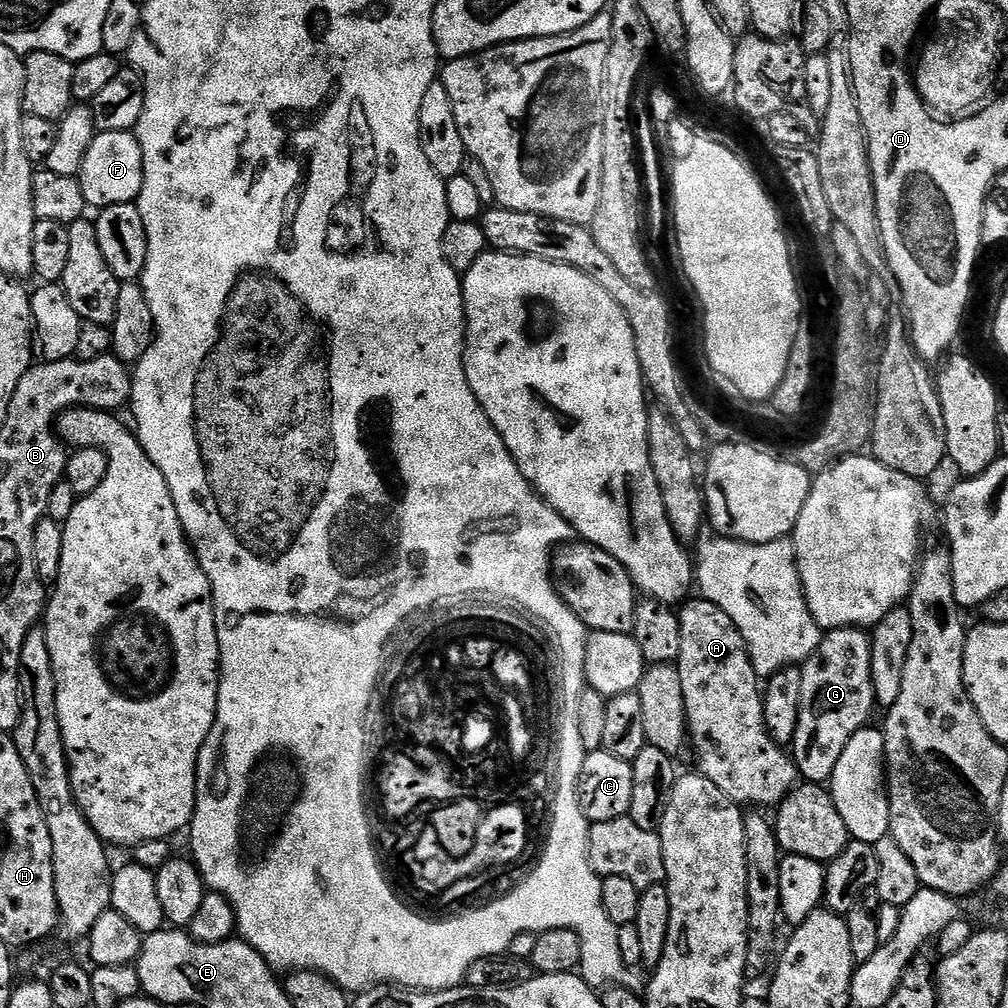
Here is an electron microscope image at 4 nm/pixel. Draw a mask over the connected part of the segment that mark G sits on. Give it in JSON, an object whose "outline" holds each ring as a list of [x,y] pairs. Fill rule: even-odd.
{"outline":[[[834,628],[825,631],[816,647],[816,653],[805,660],[802,674],[802,698],[798,710],[798,730],[790,745],[790,755],[796,762],[796,771],[807,783],[827,785],[834,774],[834,766],[838,766],[838,758],[842,758],[842,750],[846,750],[846,742],[858,734],[858,730],[869,723],[872,708],[876,704],[876,695],[870,674],[870,650],[872,642],[867,631],[858,628]]]}

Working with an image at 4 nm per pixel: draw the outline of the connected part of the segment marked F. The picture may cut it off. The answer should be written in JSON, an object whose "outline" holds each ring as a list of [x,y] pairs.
{"outline":[[[135,131],[97,132],[94,142],[90,142],[90,150],[86,150],[78,179],[82,186],[84,203],[89,209],[99,210],[106,206],[131,204],[138,199],[144,181],[144,163],[142,146]]]}

